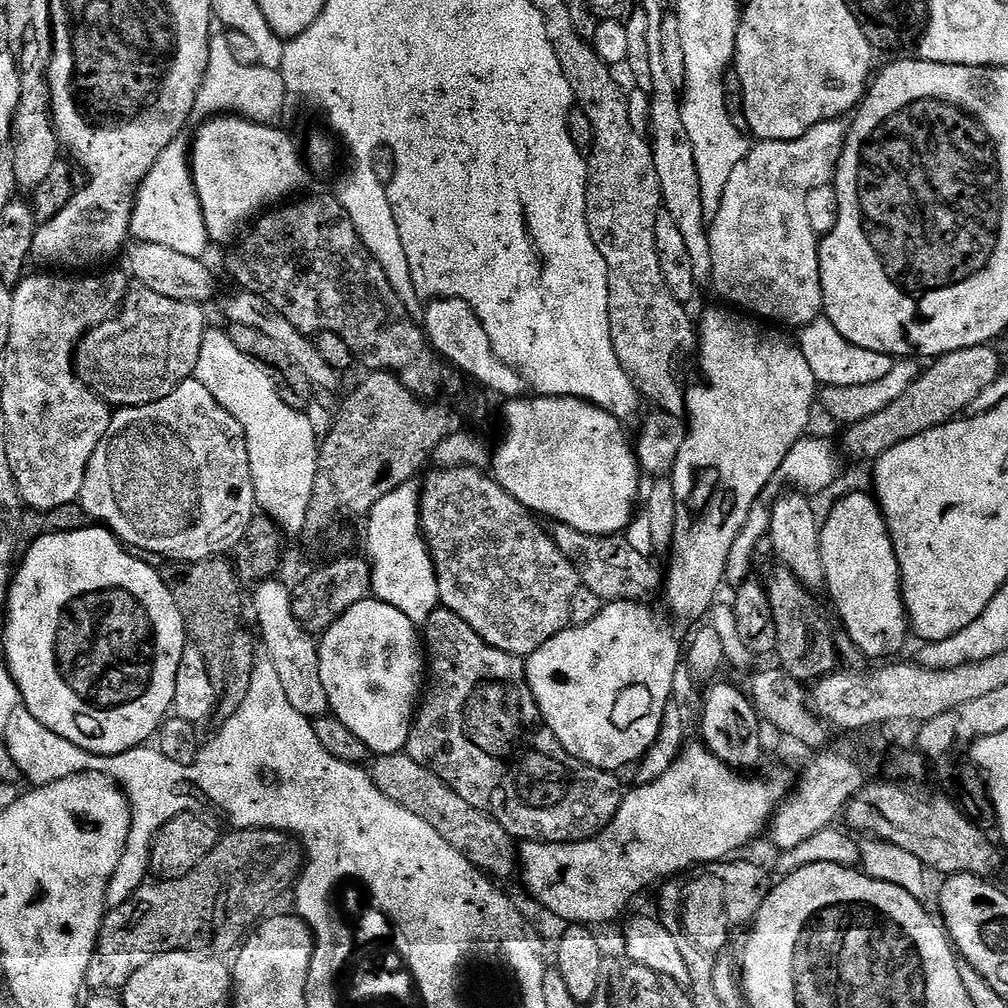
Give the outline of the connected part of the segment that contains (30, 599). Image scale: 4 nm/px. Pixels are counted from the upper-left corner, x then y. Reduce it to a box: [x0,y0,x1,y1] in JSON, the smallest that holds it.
[2,526,186,756]

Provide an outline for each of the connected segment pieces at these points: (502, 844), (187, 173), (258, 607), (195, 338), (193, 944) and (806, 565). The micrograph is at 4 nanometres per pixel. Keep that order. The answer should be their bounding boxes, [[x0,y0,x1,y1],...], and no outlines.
[[370,752,518,878],[130,138,210,258],[252,578,329,720],[74,283,206,410],[84,828,302,993],[767,490,824,594]]

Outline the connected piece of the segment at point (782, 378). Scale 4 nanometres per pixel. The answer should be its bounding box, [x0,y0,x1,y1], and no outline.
[662,306,818,616]

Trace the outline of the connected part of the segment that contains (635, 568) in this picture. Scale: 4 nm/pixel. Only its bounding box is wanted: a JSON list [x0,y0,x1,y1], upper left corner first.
[550,523,662,602]

